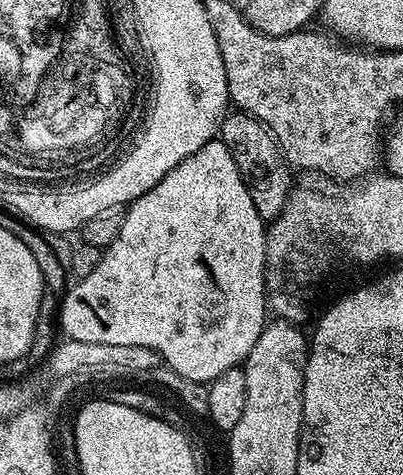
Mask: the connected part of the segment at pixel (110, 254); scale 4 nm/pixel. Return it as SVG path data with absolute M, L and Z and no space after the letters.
M221 139L208 142L200 151L196 151L184 163L172 167L164 179L152 187L144 195L130 202L124 212L124 223L120 227L120 235L102 250L100 263L92 271L92 275L75 280L67 288L60 306L60 329L67 338L80 343L121 343L127 347L148 347L160 354L165 365L178 372L184 379L209 383L229 369L235 369L245 362L246 357L256 347L256 339L260 339L263 327L268 320L268 298L266 295L266 231L260 211L256 211L256 203L252 203L252 195L248 195L248 187L236 167L236 159L232 159L232 151Z

